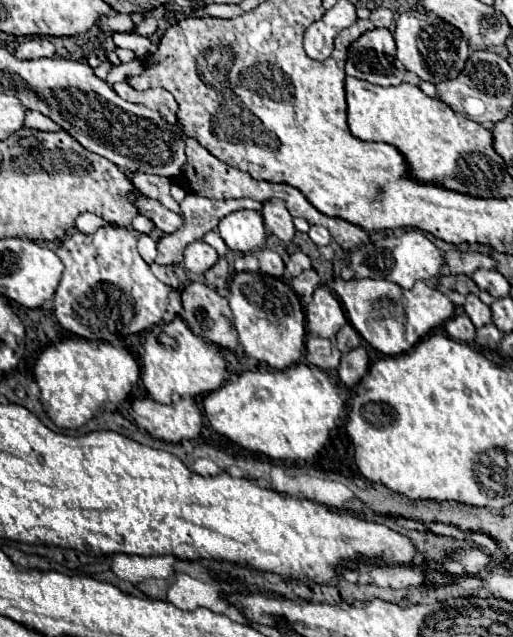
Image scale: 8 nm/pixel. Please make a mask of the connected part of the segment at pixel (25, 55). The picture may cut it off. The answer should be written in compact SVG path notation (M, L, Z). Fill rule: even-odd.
M32 37L22 41L16 47L16 57L18 59L42 59L42 57L54 57L56 47L50 43L50 39L46 37Z

